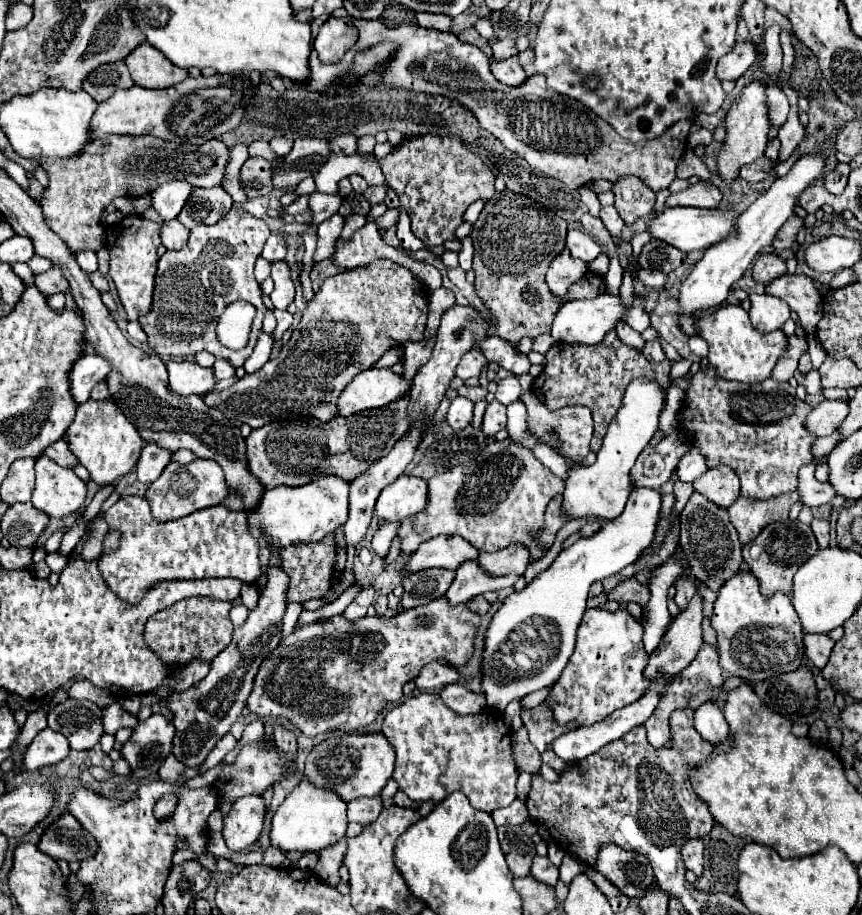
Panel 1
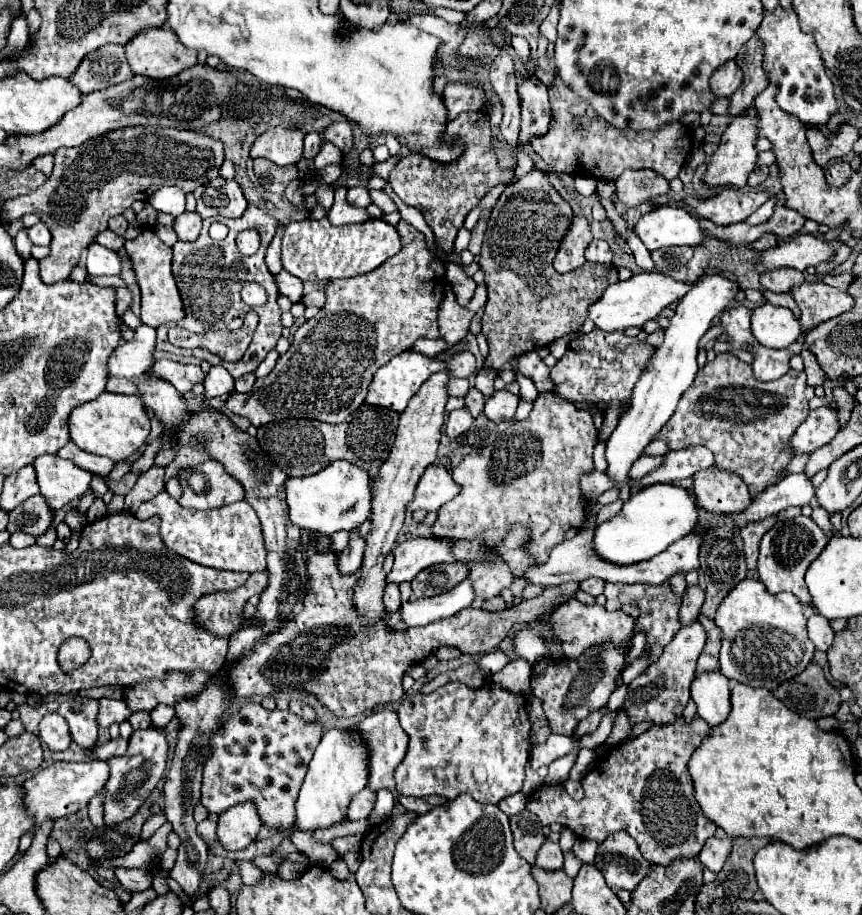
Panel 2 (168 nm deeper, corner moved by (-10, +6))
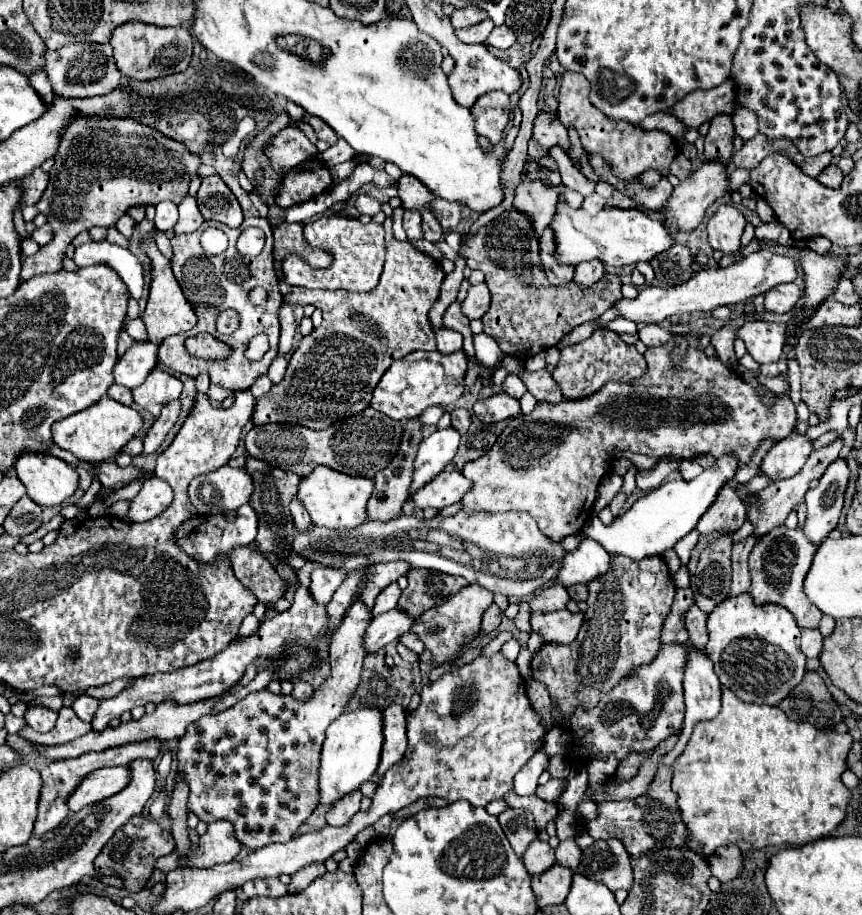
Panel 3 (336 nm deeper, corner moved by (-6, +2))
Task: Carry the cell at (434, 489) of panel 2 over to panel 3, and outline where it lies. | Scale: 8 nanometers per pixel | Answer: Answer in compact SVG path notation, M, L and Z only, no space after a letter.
M458 470L452 472L442 472L436 476L436 480L432 480L432 484L424 486L424 490L416 492L416 498L412 498L416 502L416 506L420 508L444 508L444 506L452 506L456 502L460 502L464 498L464 494L472 488L472 482L468 478L464 478Z

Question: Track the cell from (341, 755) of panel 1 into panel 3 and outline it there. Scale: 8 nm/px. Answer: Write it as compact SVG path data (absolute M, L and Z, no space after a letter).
M390 704L384 710L384 746L378 776L384 776L384 772L390 766L394 766L394 762L400 762L404 752L406 752L406 710L400 704Z

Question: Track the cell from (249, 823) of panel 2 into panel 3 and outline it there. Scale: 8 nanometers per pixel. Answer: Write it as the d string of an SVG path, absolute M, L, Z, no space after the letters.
M212 822L208 824L208 830L200 836L200 844L196 852L190 852L188 856L180 856L174 850L168 856L160 858L160 862L156 862L156 870L170 872L176 870L178 866L212 868L216 864L232 862L238 856L240 848L242 846L236 842L230 822Z

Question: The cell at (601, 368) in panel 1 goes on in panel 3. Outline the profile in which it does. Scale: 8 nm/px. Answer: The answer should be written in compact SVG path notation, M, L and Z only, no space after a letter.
M596 330L588 340L566 346L560 350L560 362L554 368L552 376L558 382L564 398L584 398L586 394L594 394L608 380L632 382L636 376L644 374L646 360L644 356L626 342L620 340L618 334L610 330Z

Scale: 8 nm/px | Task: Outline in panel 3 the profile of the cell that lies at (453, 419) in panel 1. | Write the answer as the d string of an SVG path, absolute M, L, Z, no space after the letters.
M454 428L436 430L432 436L420 442L414 458L414 474L412 474L408 498L412 498L424 484L432 482L436 474L440 474L452 462L458 450L458 442L460 442L460 434Z

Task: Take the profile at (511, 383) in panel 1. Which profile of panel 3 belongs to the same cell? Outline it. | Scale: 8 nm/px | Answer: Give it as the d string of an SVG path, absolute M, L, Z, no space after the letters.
M510 374L510 376L504 380L504 384L502 384L502 390L504 390L506 394L514 396L514 398L522 398L522 394L526 392L526 386L524 386L524 382L520 380L520 376L516 376L516 374Z

